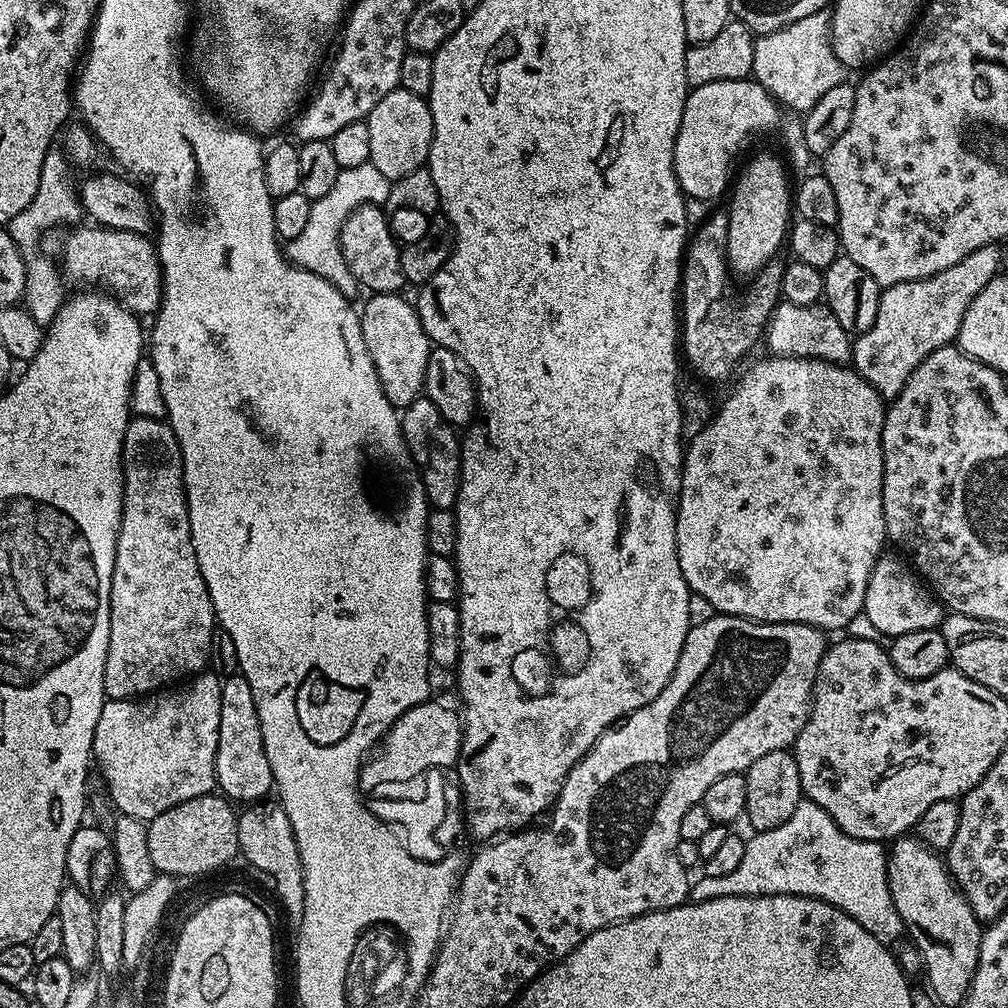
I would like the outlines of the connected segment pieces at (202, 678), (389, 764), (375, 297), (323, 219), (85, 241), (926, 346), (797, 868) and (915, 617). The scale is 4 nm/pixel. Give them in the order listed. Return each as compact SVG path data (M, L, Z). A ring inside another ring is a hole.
M205 670L167 690L145 695L143 699L105 699L102 714L98 714L98 726L94 726L92 759L95 767L100 767L108 796L119 815L147 822L190 798L207 796L216 788L220 709L208 705L208 692L219 693L221 683L215 671Z
M427 700L402 714L379 741L378 747L360 765L361 793L371 794L386 782L406 782L428 769L453 767L460 757L463 721L435 700Z
M378 292L369 295L364 308L359 309L362 338L366 338L374 370L382 382L386 398L390 398L397 410L406 409L410 402L421 399L430 351L429 338L424 332L413 301L403 300L402 297L403 295L395 292Z
M370 162L362 166L341 168L338 182L334 182L334 187L326 194L326 198L312 201L310 219L306 222L302 234L298 234L298 238L287 241L288 259L299 268L310 270L310 274L318 274L318 278L326 278L326 282L335 286L343 296L355 297L355 292L361 291L362 285L356 281L354 274L350 274L350 266L346 266L346 258L342 258L342 246L340 245L342 226L346 218L350 218L350 214L358 210L358 206L363 204L387 205L392 186L393 181L388 180L386 174L381 174L378 166Z
M99 226L84 227L73 227L69 231L72 233L64 240L63 275L71 283L73 280L74 283L80 284L76 286L99 286L107 295L115 298L124 308L135 312L137 317L151 317L164 298L164 272L160 269L160 259L156 253L155 243L142 232L119 232L113 228L101 228Z
M987 244L974 250L974 254L966 254L962 262L954 262L950 270L942 270L925 280L898 282L881 291L878 318L874 318L870 330L852 340L850 361L851 367L874 386L880 397L894 398L927 356L955 341L970 302L1001 271L1000 250L995 244Z
M801 799L798 810L782 826L749 835L744 845L746 854L742 854L742 863L730 874L718 878L701 875L700 880L691 881L693 901L727 896L809 896L850 914L878 942L892 946L905 935L902 918L894 910L894 898L890 898L885 845L878 840L850 838L813 800Z
M881 555L868 579L863 619L868 619L885 638L910 634L910 630L939 628L941 620L946 615L944 605L899 555L888 555Z

